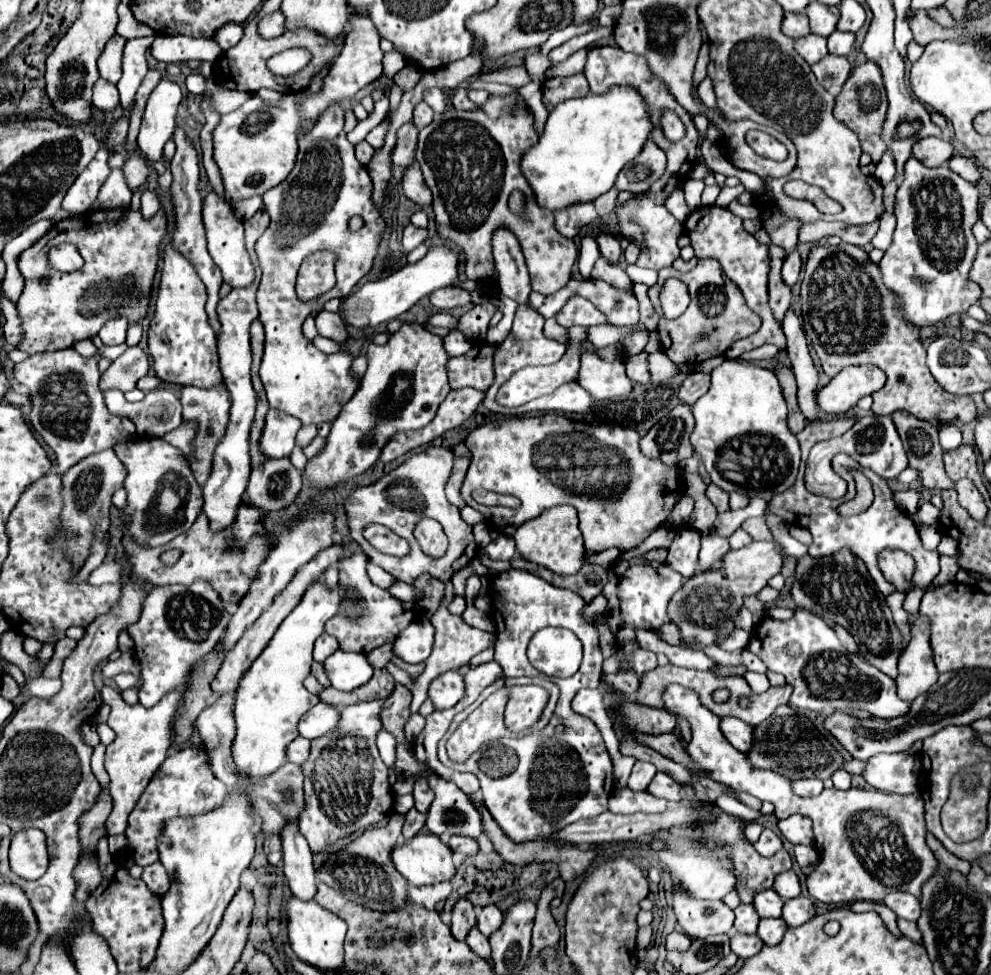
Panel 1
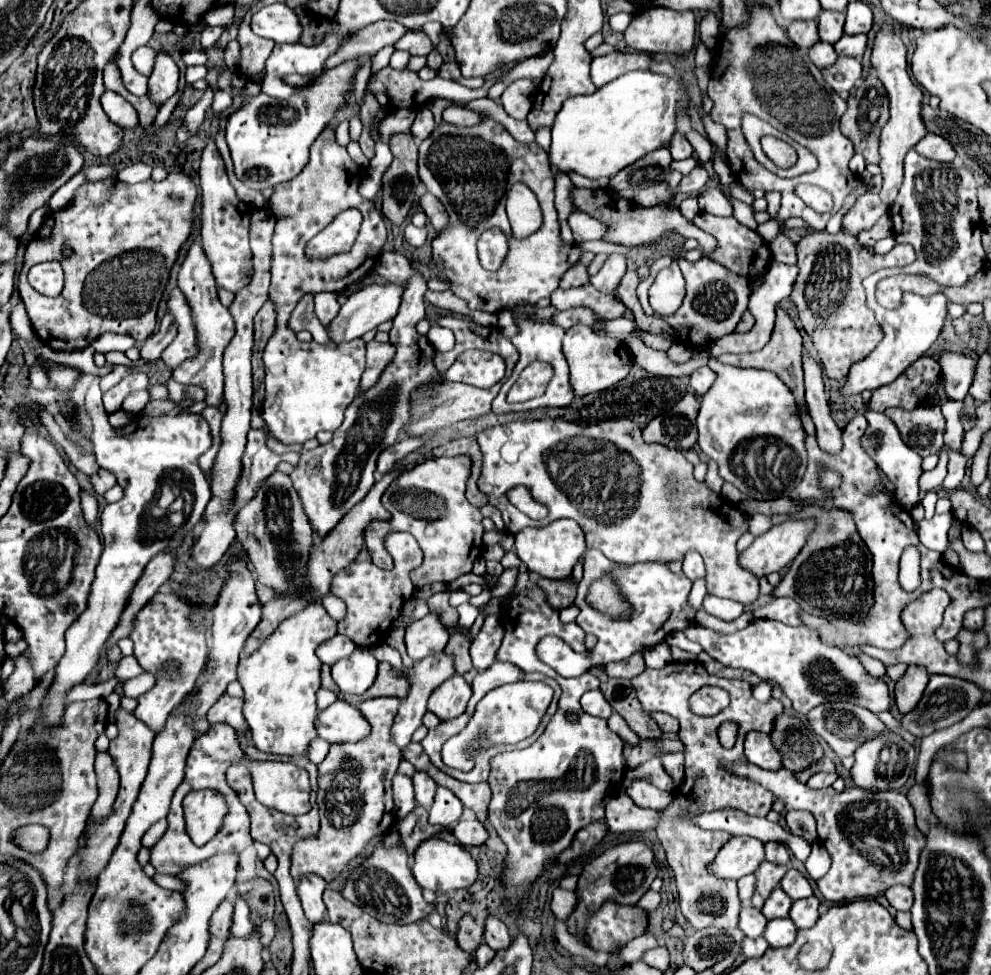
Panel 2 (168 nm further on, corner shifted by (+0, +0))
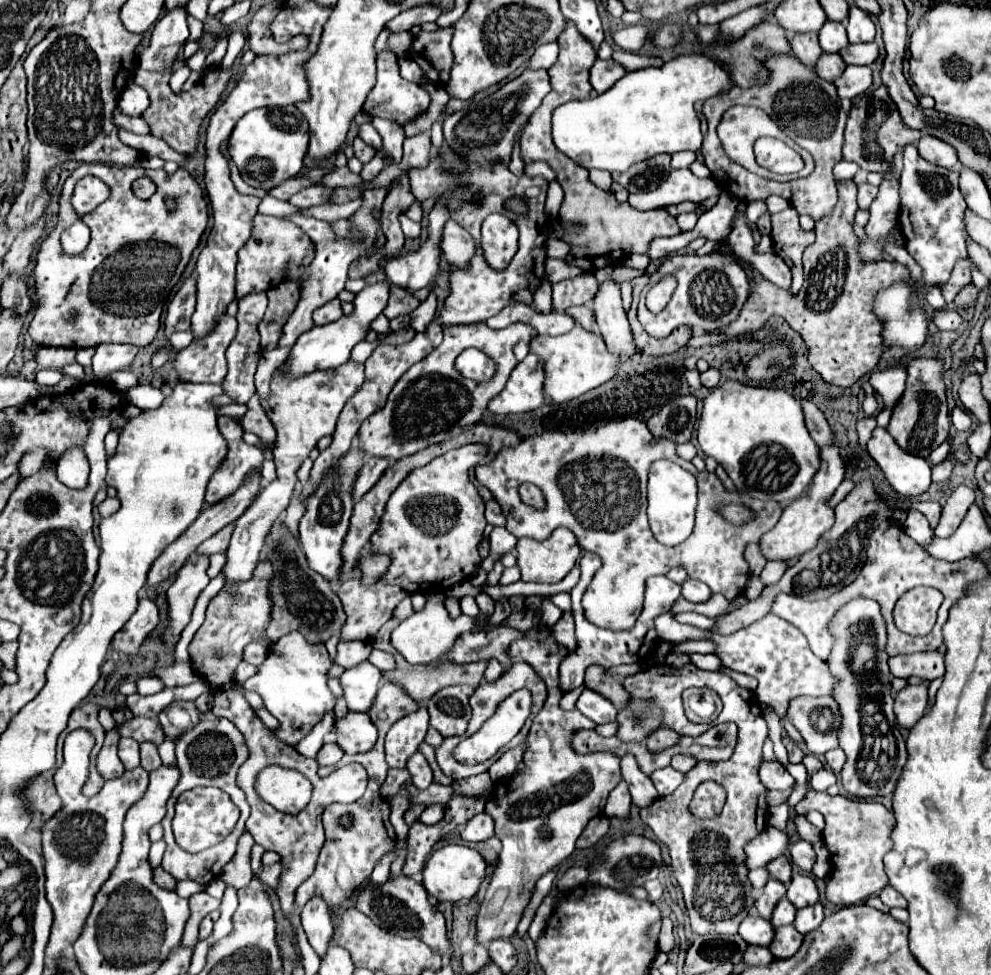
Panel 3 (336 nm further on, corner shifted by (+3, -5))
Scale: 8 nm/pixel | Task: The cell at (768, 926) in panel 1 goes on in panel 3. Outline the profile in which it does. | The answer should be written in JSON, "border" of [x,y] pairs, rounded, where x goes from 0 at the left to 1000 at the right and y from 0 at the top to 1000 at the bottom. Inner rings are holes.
{"border":[[[790,950],[782,954],[782,962],[776,974],[780,976],[782,983],[796,983],[806,974],[808,968],[810,968],[810,960],[800,950]]]}

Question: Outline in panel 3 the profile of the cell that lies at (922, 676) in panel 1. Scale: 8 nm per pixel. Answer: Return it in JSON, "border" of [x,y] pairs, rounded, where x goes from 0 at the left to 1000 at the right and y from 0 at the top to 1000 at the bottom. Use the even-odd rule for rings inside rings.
{"border":[[[915,704],[903,714],[903,734],[911,747],[921,747],[935,726],[935,706]]]}

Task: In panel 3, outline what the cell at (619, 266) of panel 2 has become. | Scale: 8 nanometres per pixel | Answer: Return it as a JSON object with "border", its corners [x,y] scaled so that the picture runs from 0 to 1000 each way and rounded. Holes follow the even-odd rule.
{"border":[[[621,289],[606,291],[598,308],[598,318],[600,318],[604,341],[613,353],[613,359],[625,365],[627,369],[639,367],[643,359],[639,353],[639,343],[637,343],[633,322],[627,312],[627,299]]]}

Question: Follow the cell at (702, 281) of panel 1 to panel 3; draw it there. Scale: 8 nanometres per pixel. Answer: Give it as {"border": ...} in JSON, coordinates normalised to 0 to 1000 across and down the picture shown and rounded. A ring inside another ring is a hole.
{"border":[[[719,258],[719,261],[711,261],[711,263],[689,261],[689,263],[679,263],[679,265],[671,267],[669,273],[661,281],[657,281],[655,295],[651,295],[651,299],[647,299],[647,310],[643,316],[645,330],[649,332],[649,336],[655,345],[673,347],[677,343],[677,338],[687,332],[719,341],[719,338],[730,338],[740,328],[744,328],[744,324],[756,304],[756,283],[738,263],[732,263],[728,258]],[[671,283],[681,283],[683,295],[681,295],[675,312],[665,322],[659,322],[651,314],[651,302],[659,291],[663,291]]]}

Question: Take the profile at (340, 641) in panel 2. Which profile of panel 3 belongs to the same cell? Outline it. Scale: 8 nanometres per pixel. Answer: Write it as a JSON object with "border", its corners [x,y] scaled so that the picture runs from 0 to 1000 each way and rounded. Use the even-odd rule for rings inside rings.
{"border":[[[358,656],[358,658],[342,658],[340,661],[340,677],[338,681],[346,683],[346,685],[356,685],[364,679],[368,679],[374,671],[376,663],[374,658],[364,658],[364,656]]]}

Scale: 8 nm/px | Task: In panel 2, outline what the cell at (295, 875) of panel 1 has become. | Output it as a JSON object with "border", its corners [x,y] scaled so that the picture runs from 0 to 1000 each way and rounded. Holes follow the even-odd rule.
{"border":[[[309,895],[303,899],[299,912],[301,912],[301,920],[305,924],[307,936],[309,941],[319,947],[325,945],[329,941],[329,930],[325,926],[325,916],[327,916],[329,904],[317,895]]]}

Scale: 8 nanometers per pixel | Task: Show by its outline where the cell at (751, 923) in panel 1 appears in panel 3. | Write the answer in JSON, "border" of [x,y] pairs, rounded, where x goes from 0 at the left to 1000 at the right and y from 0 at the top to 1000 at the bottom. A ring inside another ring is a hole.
{"border":[[[754,939],[746,950],[746,958],[754,968],[776,970],[780,964],[782,952],[778,950],[776,944],[772,944],[768,939]]]}

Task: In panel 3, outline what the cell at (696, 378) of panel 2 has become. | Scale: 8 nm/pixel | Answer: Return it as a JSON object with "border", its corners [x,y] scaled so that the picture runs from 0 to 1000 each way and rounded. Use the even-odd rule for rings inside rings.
{"border":[[[715,377],[715,379],[707,382],[707,392],[709,392],[709,396],[713,396],[713,398],[721,398],[721,396],[726,394],[726,388],[728,388],[728,384],[726,384],[724,377]]]}

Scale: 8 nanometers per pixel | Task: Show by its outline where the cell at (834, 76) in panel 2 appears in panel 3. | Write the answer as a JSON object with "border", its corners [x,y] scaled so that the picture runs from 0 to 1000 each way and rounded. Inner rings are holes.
{"border":[[[855,68],[851,78],[843,84],[847,101],[863,101],[877,92],[881,86],[881,72],[877,68]]]}

